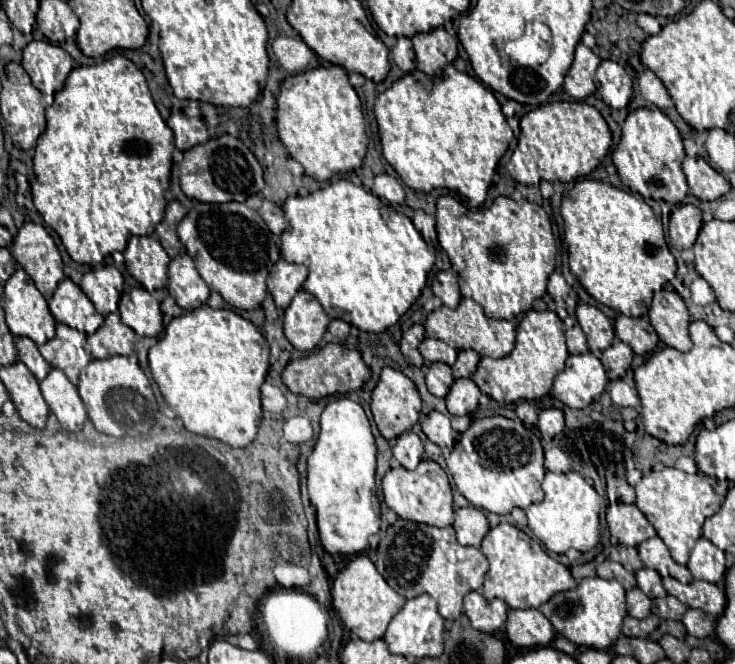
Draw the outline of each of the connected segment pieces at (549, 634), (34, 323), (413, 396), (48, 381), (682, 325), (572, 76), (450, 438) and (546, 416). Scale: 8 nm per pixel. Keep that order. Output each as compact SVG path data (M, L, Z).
M537 608L509 610L507 636L515 646L523 648L549 646L553 640L553 626Z
M17 268L5 282L5 314L7 326L15 336L27 336L35 344L55 336L55 318L49 312L47 300L23 268Z
M385 366L381 370L381 378L379 378L375 390L371 392L371 414L373 414L373 420L379 428L379 432L387 440L401 436L403 432L409 432L421 414L421 398L419 398L419 392L417 392L417 386L413 384L413 380L409 380L403 372Z
M53 368L41 382L41 394L67 432L79 432L83 428L87 420L85 404L79 398L77 388L59 368Z
M661 290L653 296L649 308L649 320L657 336L671 348L687 352L691 348L689 340L689 312L683 298L675 290Z
M579 44L575 48L575 60L565 76L565 92L577 100L587 98L595 92L595 70L601 58L593 54L587 46Z
M433 410L425 416L425 420L421 422L423 426L423 432L427 434L427 438L439 446L447 446L447 448L453 448L455 444L455 438L457 438L457 432L451 428L451 420L449 416Z
M543 408L539 412L539 432L543 436L543 440L551 440L553 436L561 434L565 420L563 420L563 412L557 408Z

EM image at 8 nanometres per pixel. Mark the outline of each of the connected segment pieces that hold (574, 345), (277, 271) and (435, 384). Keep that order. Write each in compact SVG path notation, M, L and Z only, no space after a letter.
M579 324L567 330L567 348L569 348L569 354L585 354L585 352L589 352L587 338L585 338Z
M279 260L271 268L267 276L267 290L271 292L277 308L287 308L291 304L293 296L301 290L305 278L307 278L307 268L303 264L291 264Z
M431 364L429 372L427 372L427 388L433 396L443 398L449 388L453 384L453 376L451 376L451 366L447 364Z

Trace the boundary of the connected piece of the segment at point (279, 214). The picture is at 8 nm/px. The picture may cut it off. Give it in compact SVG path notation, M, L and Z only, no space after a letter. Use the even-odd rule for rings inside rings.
M263 200L261 208L259 208L259 214L261 214L261 218L265 220L265 224L269 226L269 230L273 234L281 234L287 228L287 222L285 222L281 206L277 206L277 204L269 202L269 200Z

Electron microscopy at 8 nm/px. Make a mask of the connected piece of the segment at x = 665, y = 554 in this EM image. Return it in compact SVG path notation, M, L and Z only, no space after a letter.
M659 536L641 542L641 544L637 546L637 552L639 552L639 558L643 560L643 564L645 564L647 568L653 568L653 570L657 570L657 572L663 574L663 576L673 576L673 578L681 580L683 584L689 584L689 582L693 580L689 568L677 564L677 562L671 558L669 548L665 546L665 542L663 542Z

